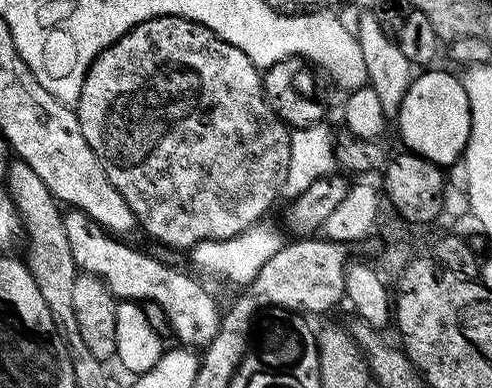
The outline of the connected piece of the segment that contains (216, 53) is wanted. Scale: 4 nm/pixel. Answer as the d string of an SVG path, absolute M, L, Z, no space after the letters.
M153 17L150 21L139 23L115 43L108 45L89 65L81 94L75 103L83 139L87 139L91 151L95 151L107 179L119 191L119 195L123 195L127 207L131 207L131 211L137 216L140 228L145 228L155 240L162 241L173 249L185 251L192 250L201 241L226 241L258 224L264 218L261 216L276 203L277 196L282 196L287 167L291 163L290 130L269 106L261 78L258 66L247 59L247 55L243 55L239 47L217 37L207 26L198 21L189 21L185 17Z

